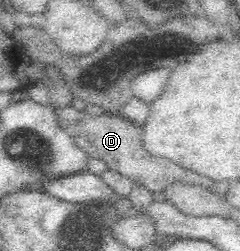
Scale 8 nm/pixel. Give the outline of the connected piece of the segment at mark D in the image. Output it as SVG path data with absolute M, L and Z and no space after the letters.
M56 109L55 111L58 115L59 125L82 150L86 151L86 154L99 159L103 167L113 168L124 176L130 176L132 180L148 182L144 186L148 186L150 192L156 192L156 190L160 192L164 188L181 184L180 180L184 178L182 174L186 174L186 172L182 172L182 168L178 168L174 162L168 160L168 176L164 176L164 170L162 170L164 162L158 162L142 146L142 132L144 130L134 126L134 123L124 119L118 112L94 116L78 109Z

